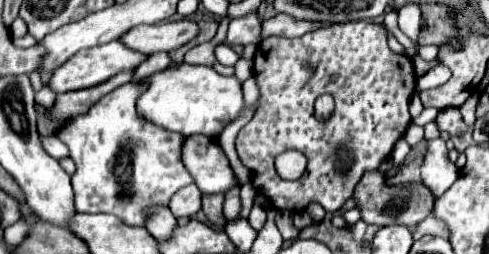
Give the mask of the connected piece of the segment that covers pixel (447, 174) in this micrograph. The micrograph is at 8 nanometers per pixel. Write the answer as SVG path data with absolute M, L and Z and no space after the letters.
M442 138L428 142L428 152L422 164L422 182L432 190L438 200L458 178L458 168L448 160L446 142Z

